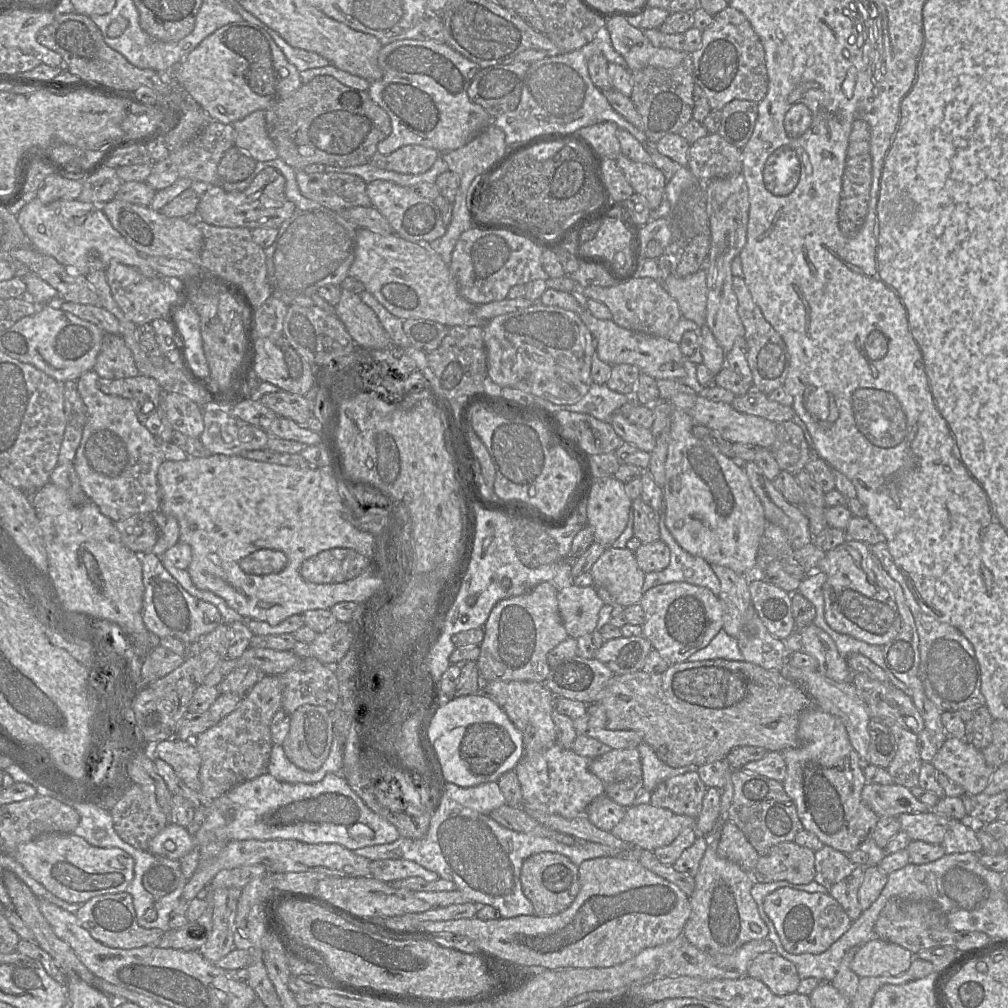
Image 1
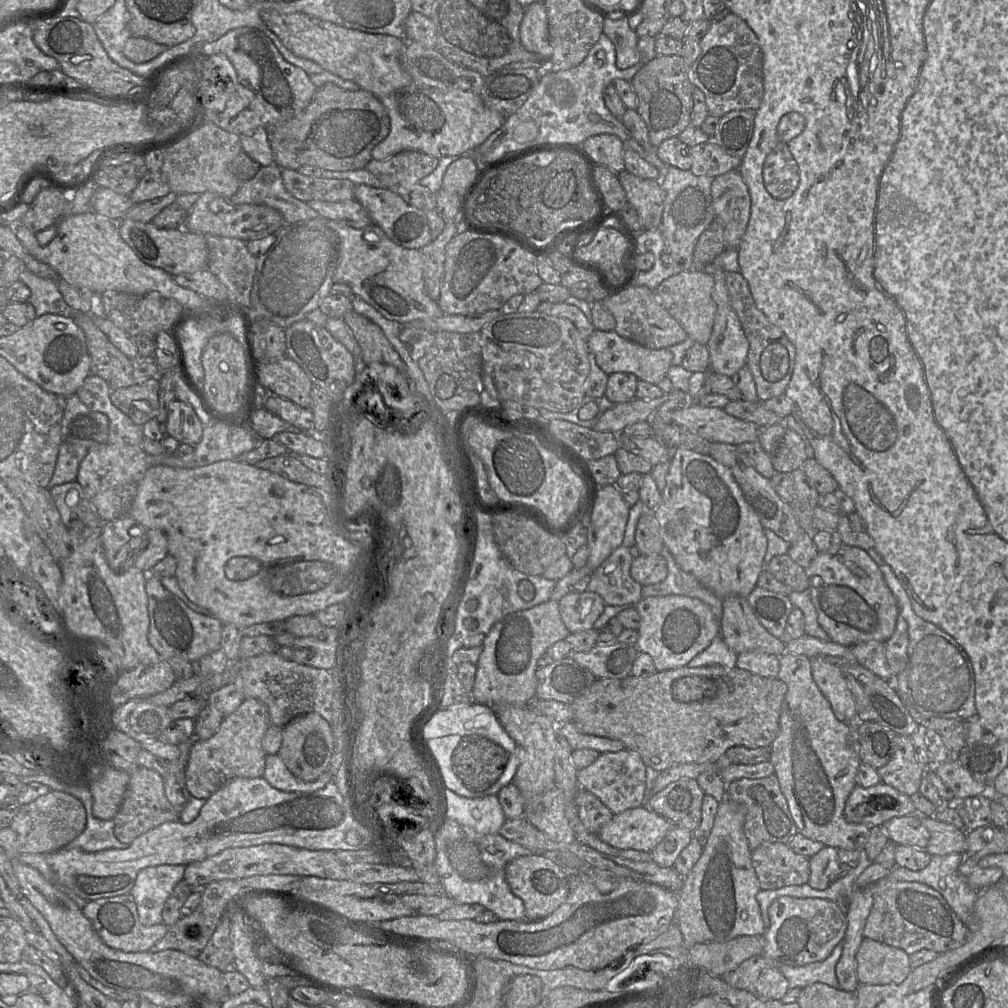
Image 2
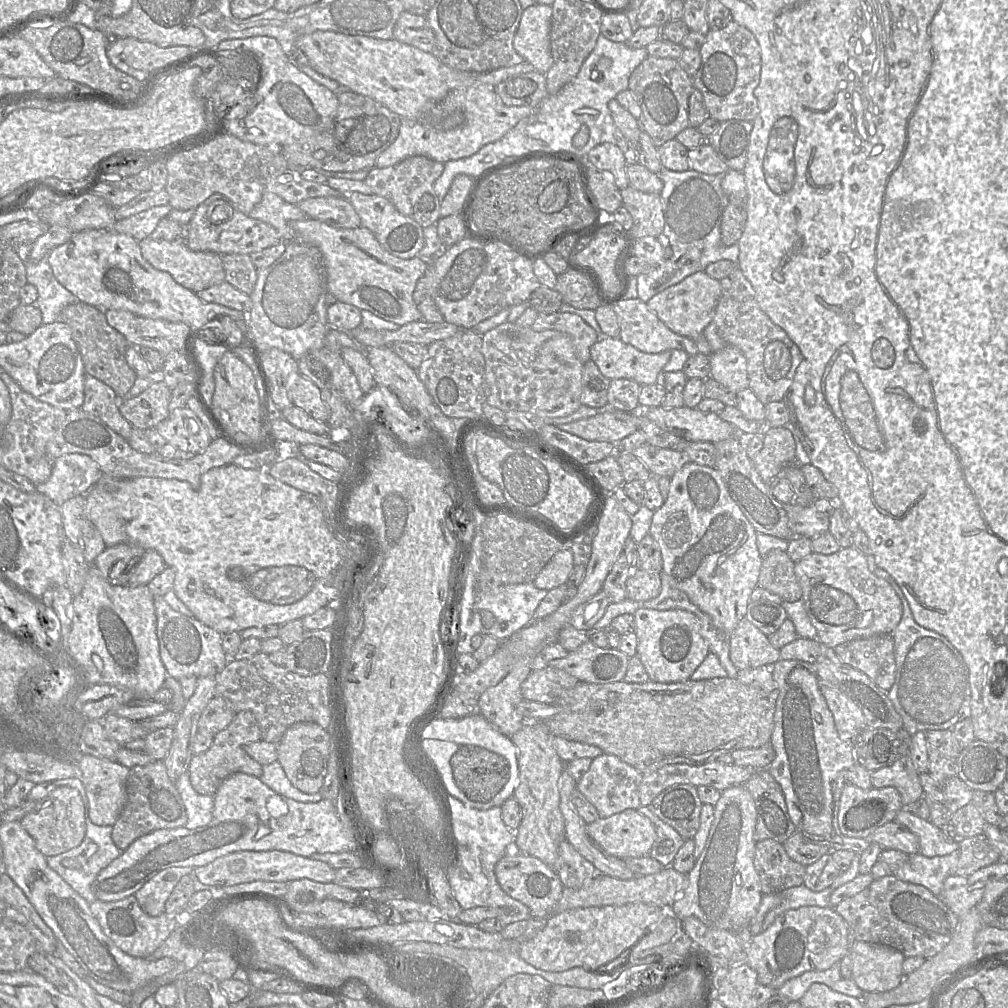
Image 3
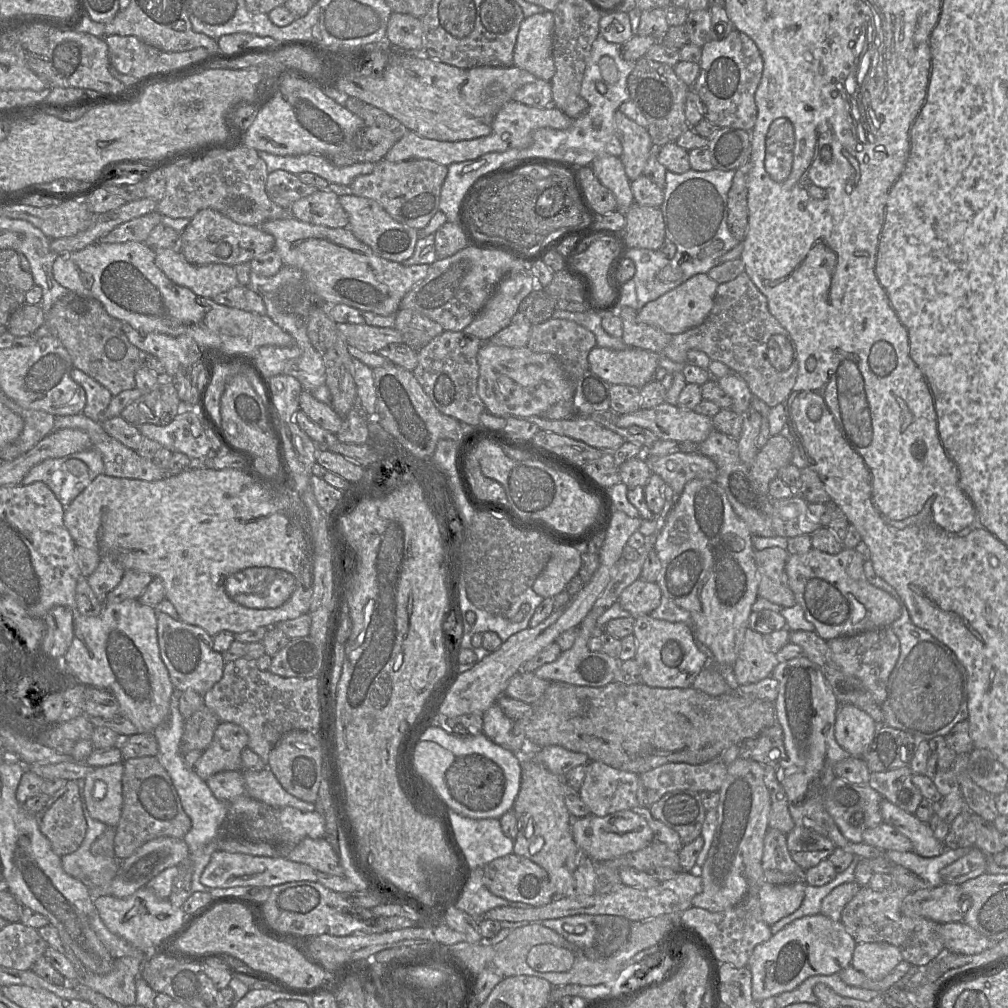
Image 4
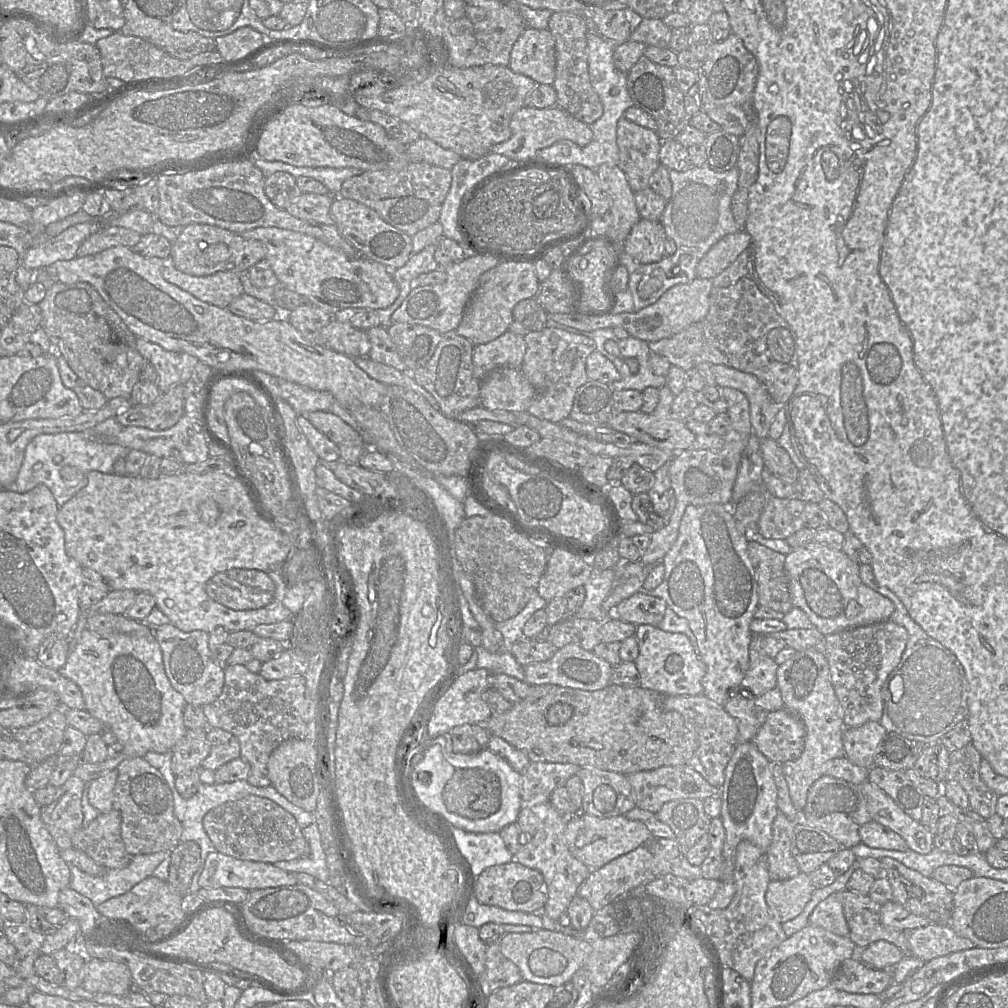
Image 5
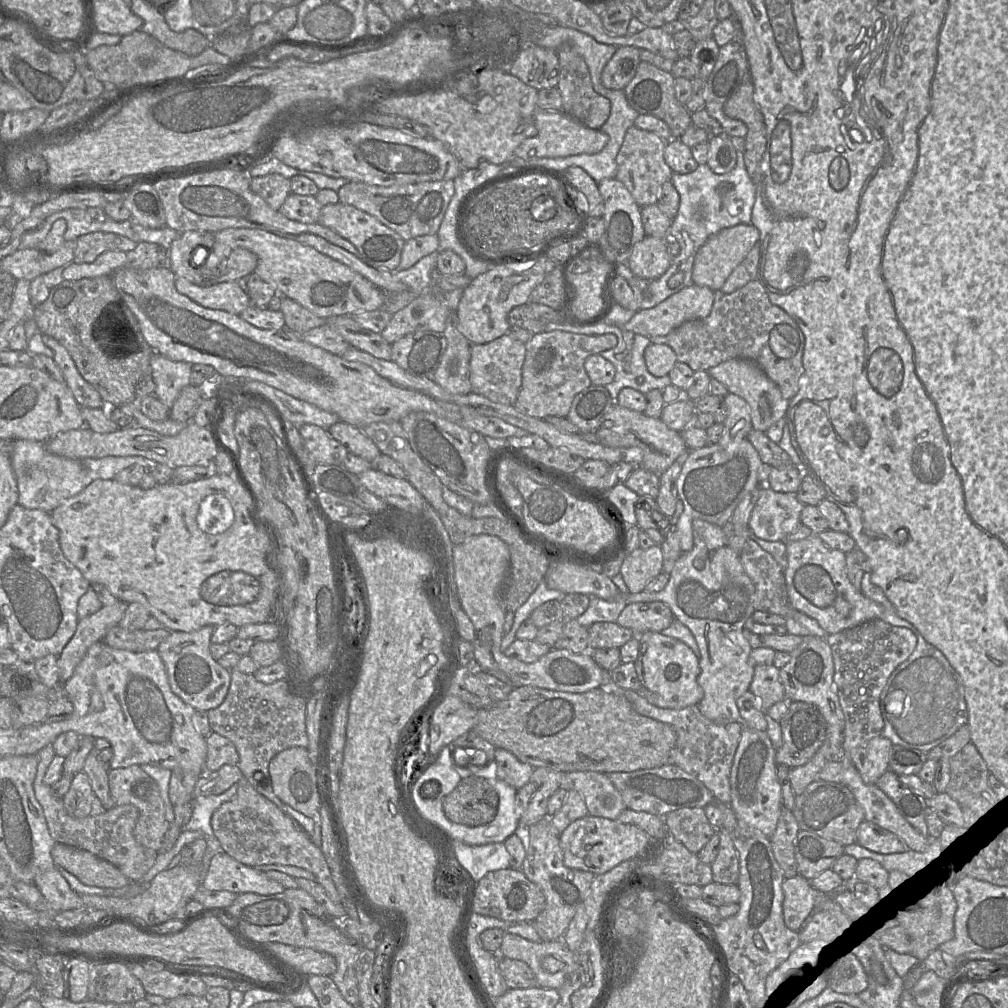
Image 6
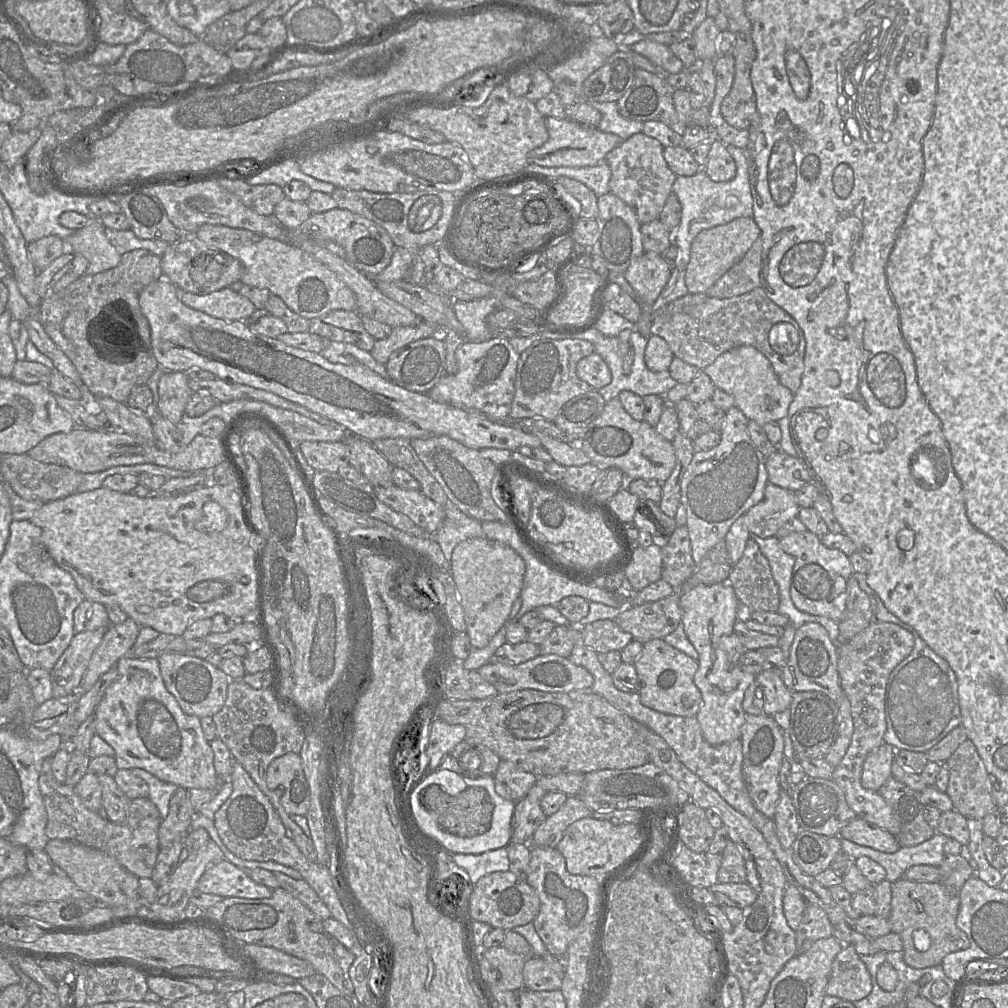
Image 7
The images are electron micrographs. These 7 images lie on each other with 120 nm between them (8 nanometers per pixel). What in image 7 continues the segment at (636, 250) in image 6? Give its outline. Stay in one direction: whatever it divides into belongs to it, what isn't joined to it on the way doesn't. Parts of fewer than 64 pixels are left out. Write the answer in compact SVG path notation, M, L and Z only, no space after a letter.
M645 252L633 259L629 267L624 272L626 280L636 293L636 300L642 307L642 313L636 328L644 337L651 336L651 325L653 322L653 309L651 308L658 296L667 285L672 273L672 268L668 265L663 255L655 252Z

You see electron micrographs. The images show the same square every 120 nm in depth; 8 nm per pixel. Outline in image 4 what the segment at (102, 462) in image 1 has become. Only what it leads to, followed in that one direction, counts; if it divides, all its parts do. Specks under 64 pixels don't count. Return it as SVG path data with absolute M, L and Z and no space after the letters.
M72 368L72 379L85 391L86 404L82 414L95 422L103 421L103 413L111 402L111 392L80 369Z

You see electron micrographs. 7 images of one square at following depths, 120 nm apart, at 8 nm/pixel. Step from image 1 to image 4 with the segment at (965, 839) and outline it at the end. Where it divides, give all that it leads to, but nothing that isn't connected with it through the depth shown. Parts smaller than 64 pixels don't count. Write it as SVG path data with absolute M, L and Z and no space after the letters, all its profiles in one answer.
M882 799L880 812L883 822L893 826L906 836L913 845L916 854L930 858L941 855L946 847L935 838L929 824L920 821L914 814L904 811L887 799Z

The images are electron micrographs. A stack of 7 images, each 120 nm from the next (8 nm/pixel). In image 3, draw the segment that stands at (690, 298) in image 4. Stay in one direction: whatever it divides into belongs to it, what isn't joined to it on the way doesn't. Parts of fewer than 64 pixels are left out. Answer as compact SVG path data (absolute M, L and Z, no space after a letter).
M698 271L654 295L647 306L670 330L691 338L699 352L710 357L711 347L703 337L703 330L711 322L720 296L720 281L710 277L705 271Z

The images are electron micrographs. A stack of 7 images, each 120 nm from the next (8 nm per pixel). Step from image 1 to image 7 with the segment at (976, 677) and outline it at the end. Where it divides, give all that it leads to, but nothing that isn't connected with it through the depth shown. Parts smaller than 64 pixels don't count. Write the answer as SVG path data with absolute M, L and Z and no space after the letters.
M855 573L859 587L871 604L871 624L893 623L910 632L914 639L911 653L890 673L885 690L886 731L884 743L895 749L927 752L961 725L958 684L954 671L936 654L909 624L889 612L877 593L867 583L867 573Z

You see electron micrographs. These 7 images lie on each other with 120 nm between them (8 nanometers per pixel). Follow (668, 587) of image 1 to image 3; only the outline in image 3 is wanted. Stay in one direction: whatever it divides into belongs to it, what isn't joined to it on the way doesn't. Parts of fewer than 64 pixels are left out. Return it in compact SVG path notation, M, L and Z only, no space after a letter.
M640 608L634 613L634 619L636 655L651 681L671 683L688 680L710 652L708 642L701 635L700 621L689 611Z

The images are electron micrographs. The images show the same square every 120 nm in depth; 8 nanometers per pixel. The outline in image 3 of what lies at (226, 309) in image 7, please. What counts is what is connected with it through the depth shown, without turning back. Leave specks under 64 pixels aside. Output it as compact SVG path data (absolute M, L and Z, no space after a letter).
M150 237L139 241L142 256L157 270L168 272L183 287L197 293L225 280L225 270L221 255L211 251L191 250L184 240L164 241Z

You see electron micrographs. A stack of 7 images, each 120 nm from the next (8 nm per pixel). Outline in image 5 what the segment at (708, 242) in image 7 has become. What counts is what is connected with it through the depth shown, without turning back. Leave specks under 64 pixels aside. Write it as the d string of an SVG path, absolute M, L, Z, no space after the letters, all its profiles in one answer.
M745 229L724 236L697 264L697 277L715 278L729 267L743 251L748 250L750 243L751 236Z

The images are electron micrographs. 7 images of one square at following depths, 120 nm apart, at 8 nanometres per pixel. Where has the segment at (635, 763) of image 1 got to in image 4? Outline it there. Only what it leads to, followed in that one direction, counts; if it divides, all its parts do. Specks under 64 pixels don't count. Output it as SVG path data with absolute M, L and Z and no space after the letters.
M589 761L579 794L590 814L603 817L638 806L638 775Z

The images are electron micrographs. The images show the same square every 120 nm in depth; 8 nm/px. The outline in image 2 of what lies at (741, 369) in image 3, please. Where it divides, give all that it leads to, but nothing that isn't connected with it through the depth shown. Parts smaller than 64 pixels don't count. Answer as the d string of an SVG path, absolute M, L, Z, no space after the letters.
M716 268L713 274L712 297L717 305L711 337L707 343L710 354L710 370L732 377L747 363L749 342L744 334L739 318L731 306L726 286L725 270Z

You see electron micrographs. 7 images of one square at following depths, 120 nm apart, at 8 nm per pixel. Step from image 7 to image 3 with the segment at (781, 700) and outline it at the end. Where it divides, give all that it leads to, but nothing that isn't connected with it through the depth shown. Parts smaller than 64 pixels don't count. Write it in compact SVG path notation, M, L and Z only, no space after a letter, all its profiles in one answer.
M746 617L729 635L729 654L737 670L772 666L780 659L780 649L774 648L768 636Z

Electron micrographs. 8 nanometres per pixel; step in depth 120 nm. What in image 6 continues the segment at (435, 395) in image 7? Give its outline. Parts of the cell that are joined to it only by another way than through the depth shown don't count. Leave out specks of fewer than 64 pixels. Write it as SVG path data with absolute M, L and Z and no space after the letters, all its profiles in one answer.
M505 334L485 344L470 348L469 380L471 392L505 405L514 405L522 384L522 366L525 360L525 343Z

